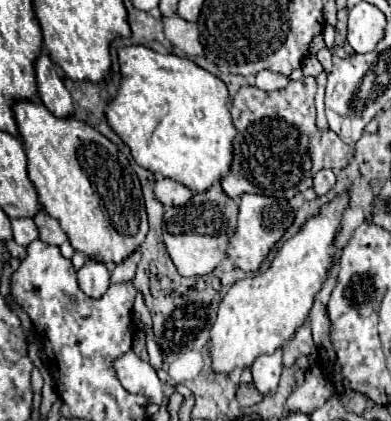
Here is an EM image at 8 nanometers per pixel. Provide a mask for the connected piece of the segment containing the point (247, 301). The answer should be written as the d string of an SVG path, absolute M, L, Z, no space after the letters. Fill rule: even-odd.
M339 195L335 201L327 203L319 215L311 217L303 229L277 251L265 273L255 279L241 279L227 291L211 327L209 355L213 371L231 373L237 367L251 367L259 355L273 353L283 347L293 337L297 327L303 325L335 257L337 249L333 239L347 203L347 195Z

